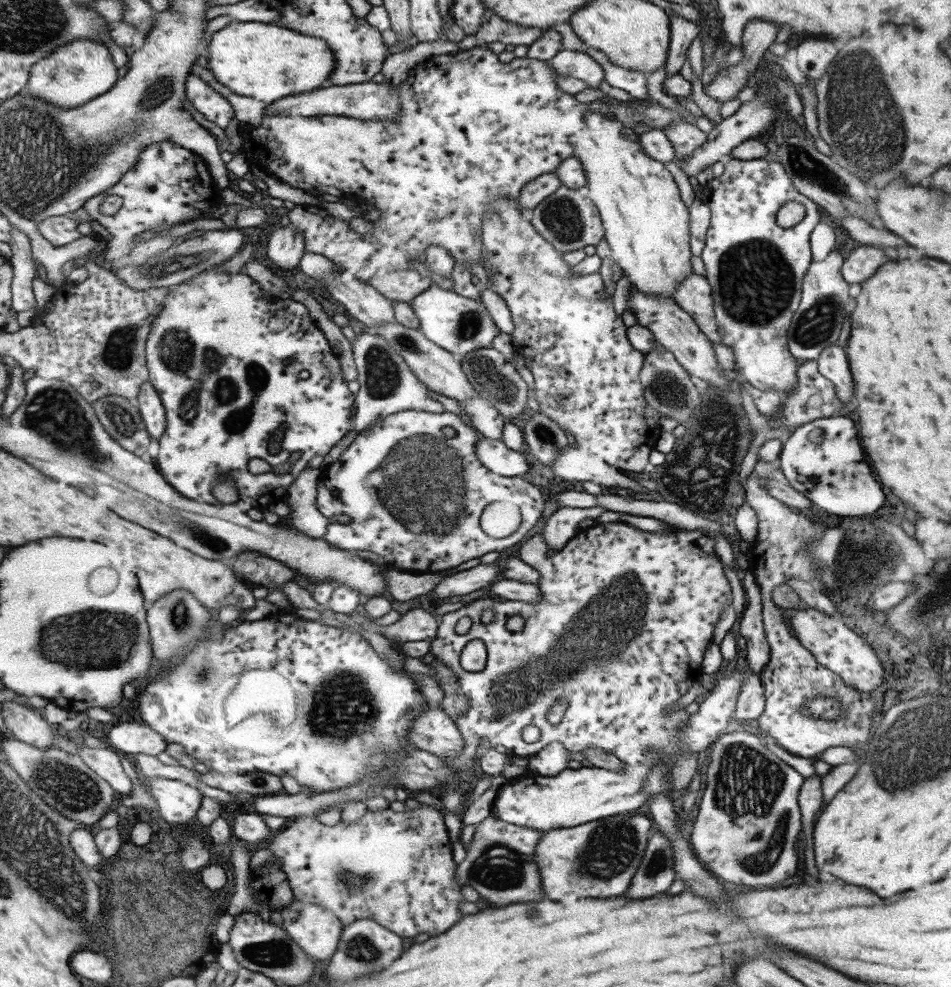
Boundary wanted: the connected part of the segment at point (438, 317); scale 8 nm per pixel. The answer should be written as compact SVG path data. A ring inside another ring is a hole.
M417 259L409 260L409 266L422 276L427 276L431 284L410 300L410 307L418 320L418 330L429 340L447 352L464 356L468 352L491 345L493 336L499 331L491 320L490 314L479 299L474 300L455 294L452 290L444 290L430 277L427 267Z

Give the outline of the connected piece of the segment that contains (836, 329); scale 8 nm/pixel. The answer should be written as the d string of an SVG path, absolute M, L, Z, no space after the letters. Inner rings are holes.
M836 248L823 260L811 260L802 278L802 289L798 307L792 314L789 328L786 330L788 351L801 360L815 361L822 348L836 344L841 332L843 312L849 314L853 298L849 298L847 282L843 280L840 266L843 252Z

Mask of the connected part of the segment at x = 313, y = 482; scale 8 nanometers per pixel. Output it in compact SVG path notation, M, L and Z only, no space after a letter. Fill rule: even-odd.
M306 468L290 487L286 503L291 507L289 527L304 532L311 538L324 538L329 524L339 522L348 524L346 515L333 516L327 519L318 508L319 482L325 470Z

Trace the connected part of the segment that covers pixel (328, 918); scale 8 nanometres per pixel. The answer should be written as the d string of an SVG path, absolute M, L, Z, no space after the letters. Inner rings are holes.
M295 900L293 904L281 909L280 912L283 918L283 927L291 938L299 943L299 946L302 946L307 955L311 955L316 961L325 964L328 961L327 958L334 957L339 943L342 942L343 930L346 928L342 919L334 911L319 904Z

